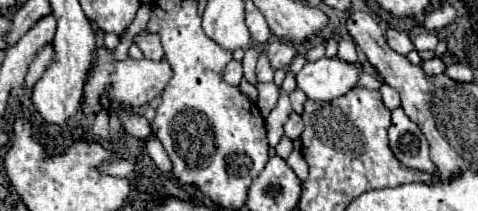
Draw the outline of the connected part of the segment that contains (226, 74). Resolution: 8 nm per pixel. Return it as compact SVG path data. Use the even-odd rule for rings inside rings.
M230 60L226 64L226 68L222 70L222 80L230 86L238 86L240 80L242 80L242 64L236 62L236 60Z

